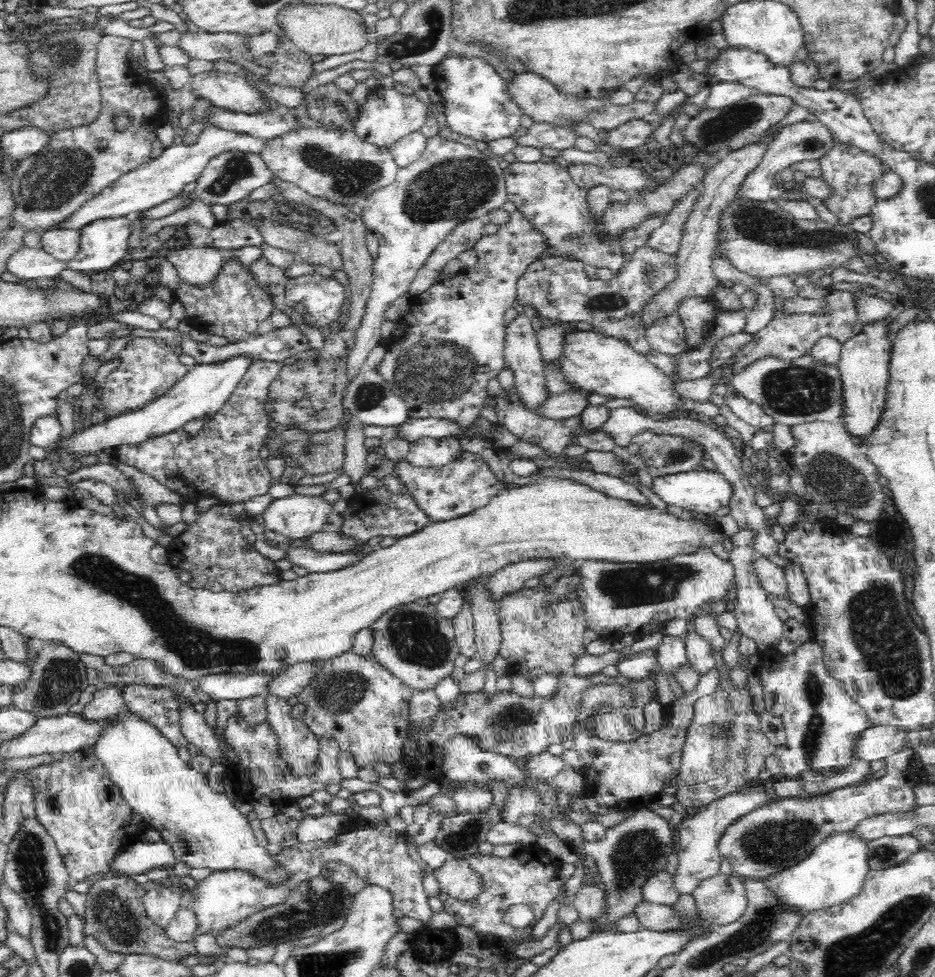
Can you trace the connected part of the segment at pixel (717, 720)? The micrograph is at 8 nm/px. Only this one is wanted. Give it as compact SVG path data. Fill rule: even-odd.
M730 678L720 680L714 694L696 701L675 796L685 807L705 807L728 794L752 790L761 782L764 760L776 749L760 729L750 691L739 690Z

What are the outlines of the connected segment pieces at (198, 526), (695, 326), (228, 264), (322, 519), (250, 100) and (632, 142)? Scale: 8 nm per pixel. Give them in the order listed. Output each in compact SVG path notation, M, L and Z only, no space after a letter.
M229 504L211 506L170 542L167 547L170 565L181 566L190 573L192 580L198 582L200 588L211 591L236 592L282 581L282 571L274 561L262 556L254 545L247 542L240 527Z
M689 296L678 302L677 313L685 328L686 351L692 351L702 343L702 328L708 321L714 321L718 316L726 314L727 310L709 297Z
M225 260L216 280L208 288L200 290L180 281L173 297L183 304L186 320L195 335L224 336L228 343L242 342L254 336L258 326L274 310L270 297L256 284L248 269L233 260Z
M295 493L272 502L262 520L267 530L292 541L322 531L331 512L332 506L322 497Z
M212 70L191 76L188 87L196 92L199 98L212 102L213 107L228 109L232 112L255 113L272 108L271 102L261 100L256 93L242 78L236 74L225 74Z
M634 119L617 126L606 134L606 144L622 151L630 151L648 142L652 126L644 119Z

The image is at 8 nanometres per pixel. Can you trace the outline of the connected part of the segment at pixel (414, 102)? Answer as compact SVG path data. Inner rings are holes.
M377 87L371 90L366 103L360 108L354 132L364 139L380 148L390 148L400 138L410 134L412 131L420 131L427 118L428 106L414 95L400 94L394 88Z

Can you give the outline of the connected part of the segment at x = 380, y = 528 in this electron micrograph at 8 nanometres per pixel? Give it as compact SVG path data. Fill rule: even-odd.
M394 472L378 481L374 490L364 494L357 493L348 501L348 508L342 512L341 517L344 519L341 534L358 541L358 544L367 544L374 536L400 539L423 530L430 523L426 514L414 504L408 491L400 485Z

